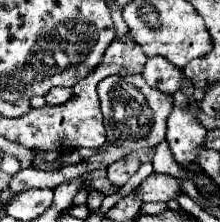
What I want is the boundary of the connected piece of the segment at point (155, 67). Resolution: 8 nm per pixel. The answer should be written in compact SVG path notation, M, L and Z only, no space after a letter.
M147 57L147 63L143 67L143 79L163 91L163 93L175 93L179 91L179 85L181 85L181 75L183 71L173 67L173 63L169 63L167 59L161 59L161 57Z

